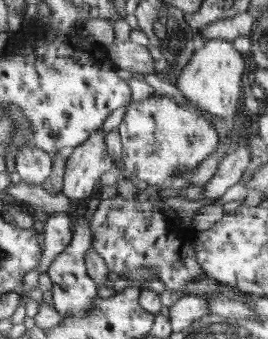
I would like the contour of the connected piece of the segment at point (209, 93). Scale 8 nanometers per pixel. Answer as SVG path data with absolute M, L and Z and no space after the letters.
M213 39L201 44L186 69L178 72L177 88L187 99L187 105L227 120L238 113L241 99L241 83L247 71L245 57L233 45L232 41Z

